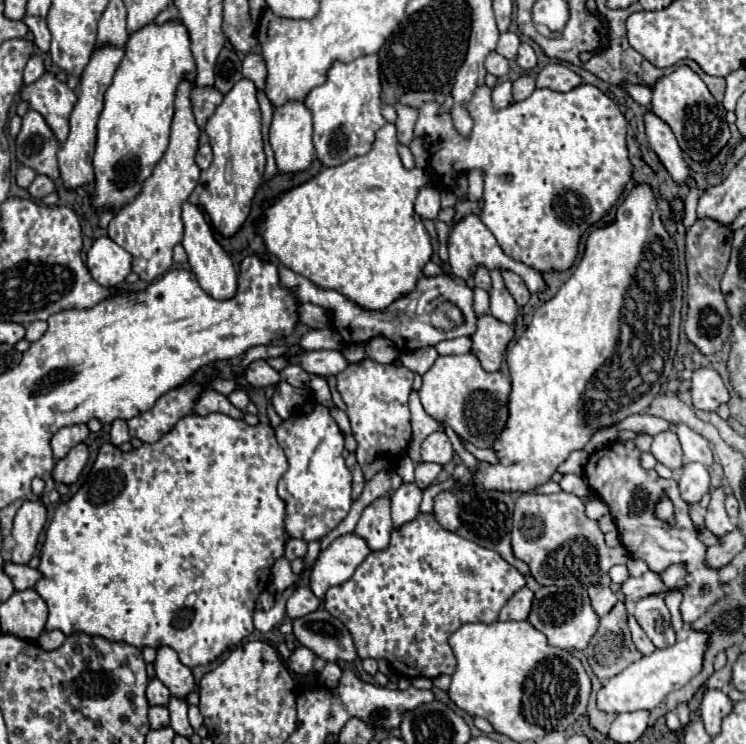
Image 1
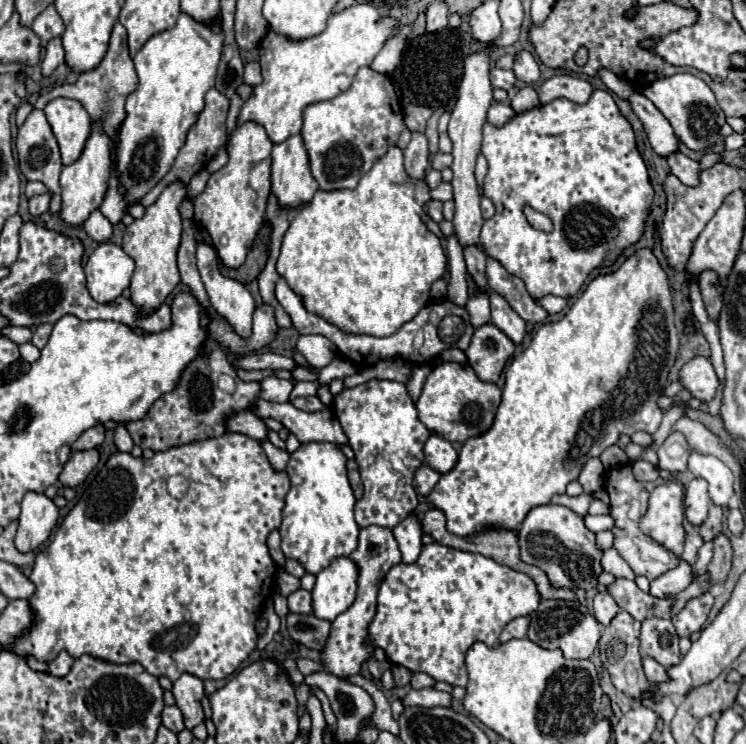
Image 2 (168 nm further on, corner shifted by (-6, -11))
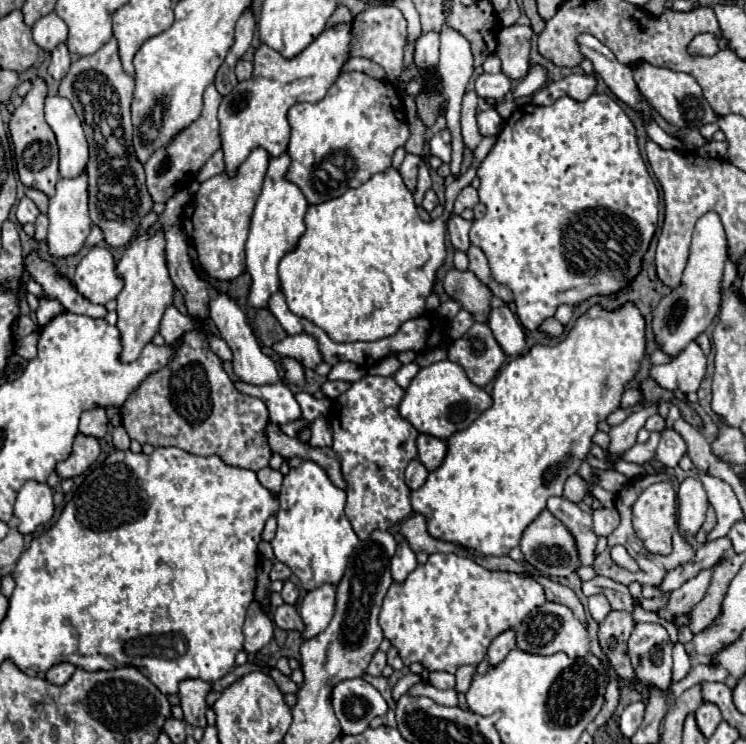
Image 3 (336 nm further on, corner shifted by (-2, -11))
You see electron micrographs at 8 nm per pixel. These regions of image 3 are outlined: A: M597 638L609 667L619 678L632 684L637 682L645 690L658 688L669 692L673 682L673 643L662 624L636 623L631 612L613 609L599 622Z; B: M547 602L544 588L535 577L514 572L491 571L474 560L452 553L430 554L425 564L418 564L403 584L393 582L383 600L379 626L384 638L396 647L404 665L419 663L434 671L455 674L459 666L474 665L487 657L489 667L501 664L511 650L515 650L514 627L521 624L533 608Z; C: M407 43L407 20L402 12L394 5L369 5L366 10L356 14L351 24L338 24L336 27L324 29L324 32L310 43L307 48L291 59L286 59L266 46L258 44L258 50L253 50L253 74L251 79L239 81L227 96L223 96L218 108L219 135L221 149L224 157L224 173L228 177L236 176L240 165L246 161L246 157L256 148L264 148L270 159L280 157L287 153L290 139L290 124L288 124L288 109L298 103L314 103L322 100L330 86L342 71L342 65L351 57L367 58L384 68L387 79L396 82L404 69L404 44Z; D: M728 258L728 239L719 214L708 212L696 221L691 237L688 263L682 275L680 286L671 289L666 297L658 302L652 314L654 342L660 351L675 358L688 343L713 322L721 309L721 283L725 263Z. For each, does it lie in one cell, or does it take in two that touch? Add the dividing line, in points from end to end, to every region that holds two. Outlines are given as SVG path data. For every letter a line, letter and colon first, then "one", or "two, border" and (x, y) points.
A: two, border (637, 623), (633, 627), (626, 643), (627, 655), (636, 681)
B: two, border (512, 629), (507, 628), (502, 631), (489, 644), (486, 650), (487, 656)
C: two, border (351, 24), (351, 40), (349, 42), (349, 54), (351, 56)
D: one

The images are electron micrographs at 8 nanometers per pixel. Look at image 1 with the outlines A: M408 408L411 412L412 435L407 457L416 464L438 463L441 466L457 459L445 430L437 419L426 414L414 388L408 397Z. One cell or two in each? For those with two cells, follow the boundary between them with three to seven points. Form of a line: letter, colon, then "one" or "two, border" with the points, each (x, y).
A: two, border (443, 432), (435, 430), (421, 443), (421, 461)

